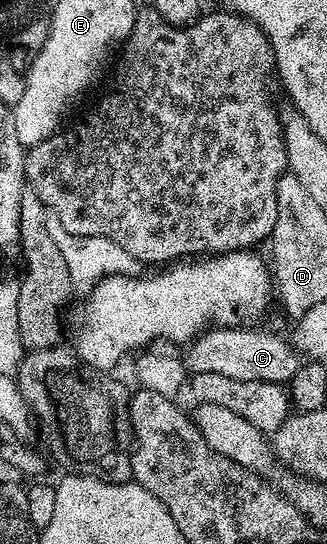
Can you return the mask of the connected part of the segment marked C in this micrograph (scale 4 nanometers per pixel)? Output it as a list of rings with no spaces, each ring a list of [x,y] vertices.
[[[242,325],[240,327],[213,327],[210,330],[204,332],[204,334],[198,336],[188,344],[187,350],[189,352],[183,355],[183,367],[190,376],[198,375],[199,373],[220,373],[222,377],[235,377],[235,381],[271,381],[272,383],[280,383],[282,385],[288,384],[291,377],[295,377],[295,373],[301,368],[303,359],[299,354],[296,347],[288,338],[285,339],[281,335],[276,335],[273,331],[253,331],[257,329],[250,329],[248,326]]]

